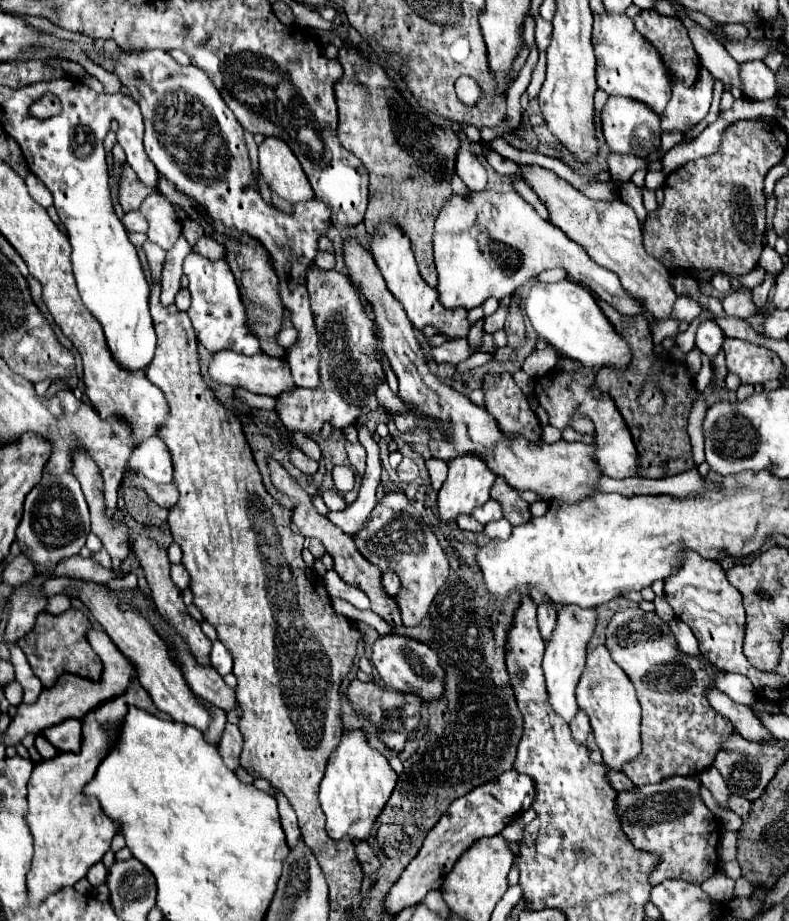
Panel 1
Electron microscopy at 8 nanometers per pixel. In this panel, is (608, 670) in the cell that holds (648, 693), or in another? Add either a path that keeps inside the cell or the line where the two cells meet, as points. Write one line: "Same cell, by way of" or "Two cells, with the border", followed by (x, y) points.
Two cells, with the border (605, 644), (611, 659), (625, 671), (631, 683), (635, 686), (642, 709), (642, 751), (633, 762), (627, 763), (623, 769)

